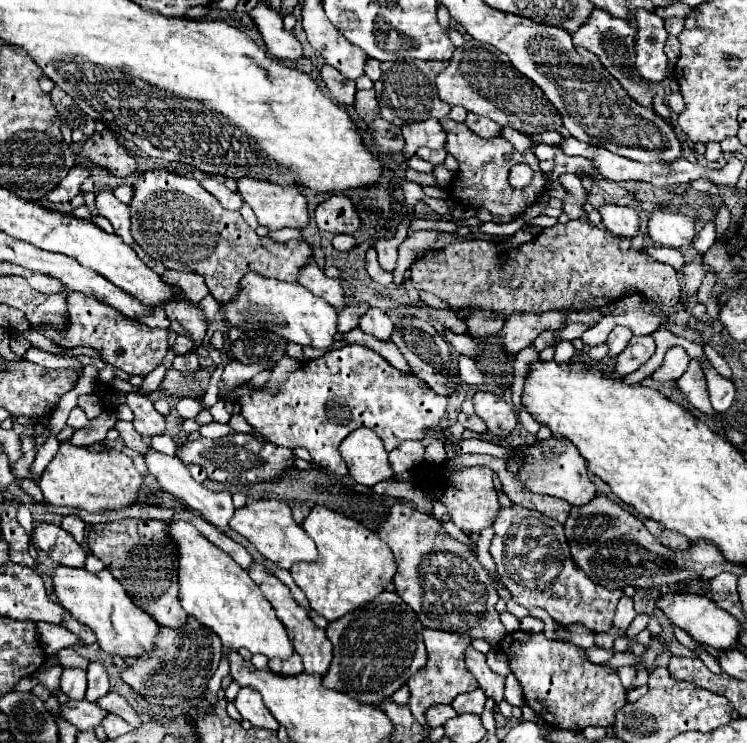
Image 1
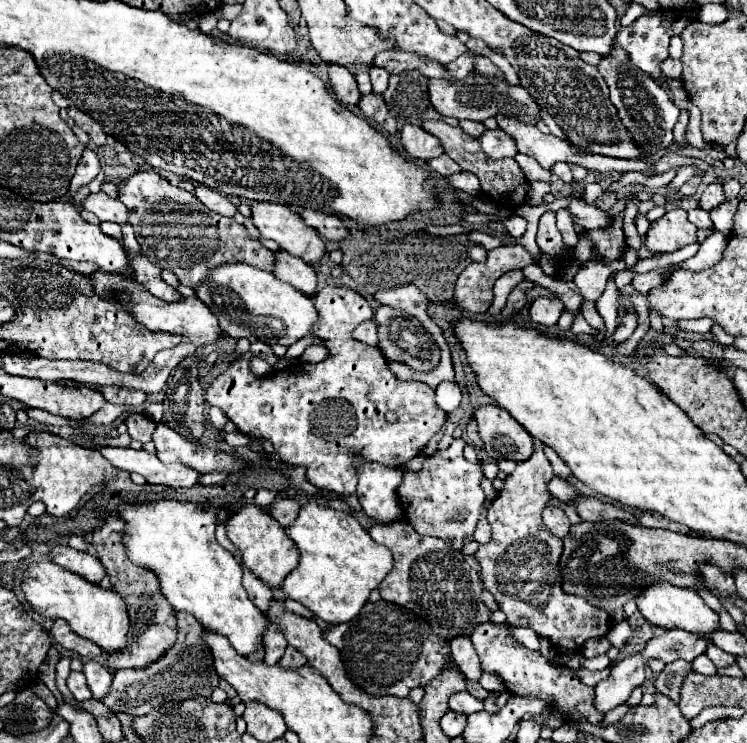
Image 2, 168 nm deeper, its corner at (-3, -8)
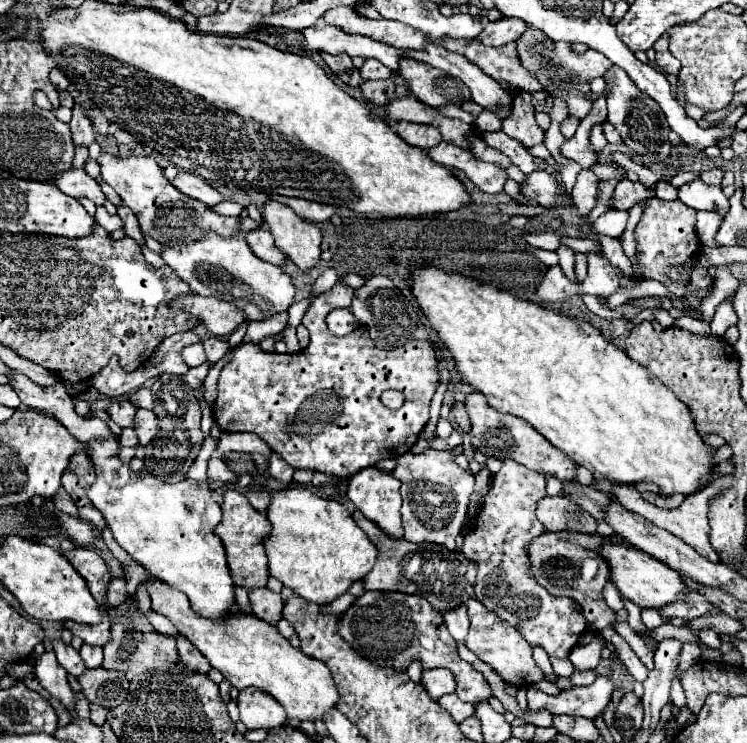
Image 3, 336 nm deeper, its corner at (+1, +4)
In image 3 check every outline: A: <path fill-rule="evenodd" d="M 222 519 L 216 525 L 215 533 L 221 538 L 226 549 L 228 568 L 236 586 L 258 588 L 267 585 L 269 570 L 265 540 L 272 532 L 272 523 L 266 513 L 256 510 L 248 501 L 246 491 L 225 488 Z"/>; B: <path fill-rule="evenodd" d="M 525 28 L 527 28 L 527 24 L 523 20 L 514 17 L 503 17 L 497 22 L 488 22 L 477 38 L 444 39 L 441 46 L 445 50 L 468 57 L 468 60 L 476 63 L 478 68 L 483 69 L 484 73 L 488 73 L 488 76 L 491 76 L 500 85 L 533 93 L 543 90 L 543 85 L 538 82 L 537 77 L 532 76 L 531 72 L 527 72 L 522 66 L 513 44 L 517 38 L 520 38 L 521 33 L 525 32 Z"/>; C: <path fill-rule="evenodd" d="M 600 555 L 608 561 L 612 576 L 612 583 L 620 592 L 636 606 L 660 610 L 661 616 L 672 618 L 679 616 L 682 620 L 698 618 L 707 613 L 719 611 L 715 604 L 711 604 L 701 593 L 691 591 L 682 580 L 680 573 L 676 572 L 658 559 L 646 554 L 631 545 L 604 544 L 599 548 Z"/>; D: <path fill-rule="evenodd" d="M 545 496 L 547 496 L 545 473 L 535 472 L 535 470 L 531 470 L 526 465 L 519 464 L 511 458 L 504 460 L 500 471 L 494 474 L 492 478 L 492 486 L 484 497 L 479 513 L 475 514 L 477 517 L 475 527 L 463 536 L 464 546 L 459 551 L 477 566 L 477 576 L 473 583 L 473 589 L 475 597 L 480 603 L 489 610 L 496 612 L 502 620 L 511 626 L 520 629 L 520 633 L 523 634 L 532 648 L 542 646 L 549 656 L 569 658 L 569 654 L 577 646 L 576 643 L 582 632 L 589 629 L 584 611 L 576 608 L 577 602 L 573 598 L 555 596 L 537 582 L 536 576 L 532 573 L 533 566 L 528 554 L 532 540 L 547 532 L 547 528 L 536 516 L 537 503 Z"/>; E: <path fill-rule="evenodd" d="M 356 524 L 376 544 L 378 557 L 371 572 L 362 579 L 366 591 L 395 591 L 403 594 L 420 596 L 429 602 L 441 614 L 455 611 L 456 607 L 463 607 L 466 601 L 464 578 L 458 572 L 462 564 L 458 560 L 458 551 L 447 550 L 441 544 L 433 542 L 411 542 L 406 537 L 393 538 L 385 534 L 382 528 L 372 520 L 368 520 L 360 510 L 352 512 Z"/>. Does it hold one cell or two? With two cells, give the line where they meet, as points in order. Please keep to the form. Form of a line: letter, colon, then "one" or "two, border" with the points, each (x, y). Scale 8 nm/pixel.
A: one
B: two, border (472, 40), (495, 46), (509, 42), (512, 43)
C: two, border (691, 591), (684, 599), (659, 609)
D: one
E: one

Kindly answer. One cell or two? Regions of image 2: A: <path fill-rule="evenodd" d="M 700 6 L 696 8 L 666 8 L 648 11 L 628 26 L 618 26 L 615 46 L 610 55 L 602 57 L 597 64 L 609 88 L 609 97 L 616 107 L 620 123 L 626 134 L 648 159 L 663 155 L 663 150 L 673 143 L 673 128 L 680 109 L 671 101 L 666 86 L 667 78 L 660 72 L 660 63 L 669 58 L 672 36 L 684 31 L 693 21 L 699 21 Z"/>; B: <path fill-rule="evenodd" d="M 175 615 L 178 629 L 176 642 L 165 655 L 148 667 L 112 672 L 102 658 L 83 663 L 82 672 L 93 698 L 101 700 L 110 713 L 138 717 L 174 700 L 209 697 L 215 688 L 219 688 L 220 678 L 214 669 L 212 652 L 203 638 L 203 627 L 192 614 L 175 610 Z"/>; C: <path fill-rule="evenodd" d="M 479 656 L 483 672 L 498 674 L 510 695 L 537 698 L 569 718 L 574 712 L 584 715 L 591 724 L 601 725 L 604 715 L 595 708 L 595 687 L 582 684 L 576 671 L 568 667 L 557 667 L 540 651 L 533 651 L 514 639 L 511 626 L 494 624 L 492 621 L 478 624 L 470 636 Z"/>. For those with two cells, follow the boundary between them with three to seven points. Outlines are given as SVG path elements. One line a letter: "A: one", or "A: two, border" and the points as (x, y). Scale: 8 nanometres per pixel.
A: two, border (615, 45), (619, 45), (623, 49), (633, 64), (663, 85)
B: two, border (112, 672), (112, 679), (107, 694), (100, 699)
C: one

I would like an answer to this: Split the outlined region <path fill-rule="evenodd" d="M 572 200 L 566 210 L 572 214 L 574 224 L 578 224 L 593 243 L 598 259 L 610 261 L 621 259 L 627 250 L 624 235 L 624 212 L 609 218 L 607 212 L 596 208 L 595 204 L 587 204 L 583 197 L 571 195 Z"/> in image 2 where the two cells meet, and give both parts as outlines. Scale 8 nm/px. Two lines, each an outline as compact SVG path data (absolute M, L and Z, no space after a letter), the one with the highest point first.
M571 195L572 200L566 210L572 214L574 224L578 224L584 231L597 231L609 227L612 219L607 217L607 212L596 208L595 204L587 204L583 197Z
M624 212L612 217L609 227L597 231L587 231L586 236L593 243L593 249L598 259L610 261L621 259L627 250L626 238L624 235Z

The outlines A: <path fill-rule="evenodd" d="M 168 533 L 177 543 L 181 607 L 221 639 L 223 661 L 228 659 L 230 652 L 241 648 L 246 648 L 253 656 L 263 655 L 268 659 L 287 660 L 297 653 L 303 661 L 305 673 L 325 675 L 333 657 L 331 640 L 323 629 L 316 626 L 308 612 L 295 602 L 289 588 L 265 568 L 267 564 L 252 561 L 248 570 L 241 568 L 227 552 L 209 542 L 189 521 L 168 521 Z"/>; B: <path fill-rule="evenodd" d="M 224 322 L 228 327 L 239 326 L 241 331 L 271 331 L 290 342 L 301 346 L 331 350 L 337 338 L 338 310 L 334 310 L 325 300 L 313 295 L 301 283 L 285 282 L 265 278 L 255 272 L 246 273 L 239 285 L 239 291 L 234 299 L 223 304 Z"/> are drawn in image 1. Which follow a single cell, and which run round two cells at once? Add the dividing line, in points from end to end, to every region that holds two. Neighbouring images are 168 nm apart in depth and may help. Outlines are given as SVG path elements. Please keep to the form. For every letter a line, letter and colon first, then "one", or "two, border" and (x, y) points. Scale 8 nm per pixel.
A: two, border (247, 570), (288, 633), (295, 652)
B: one

